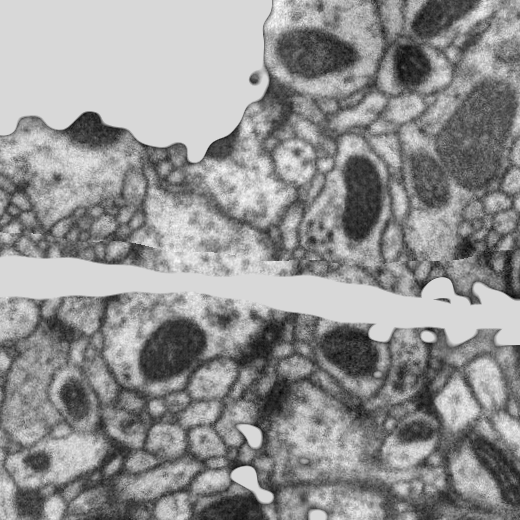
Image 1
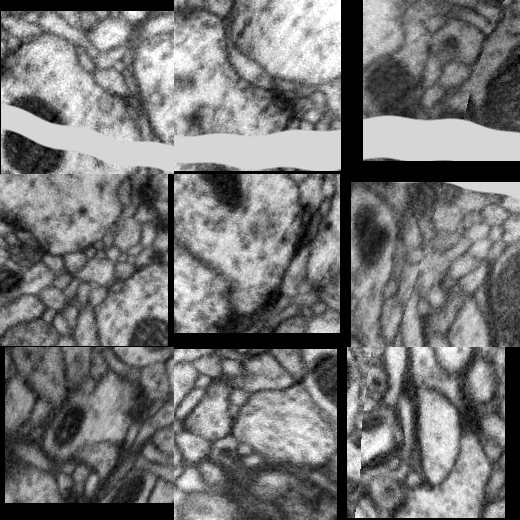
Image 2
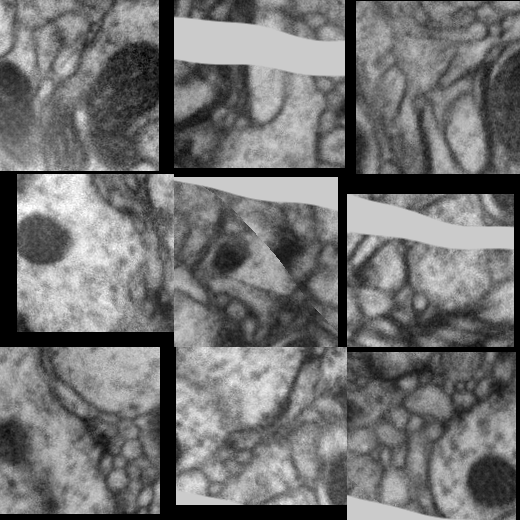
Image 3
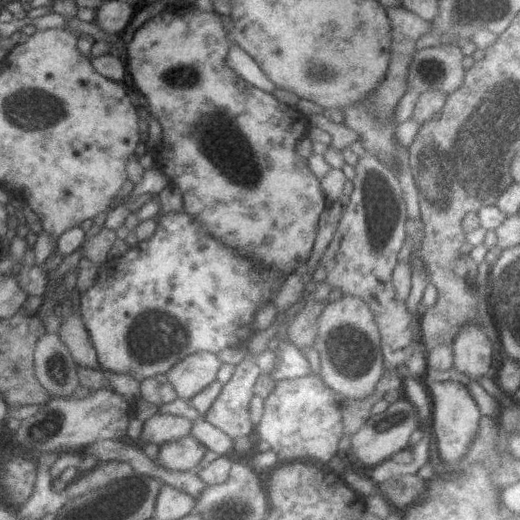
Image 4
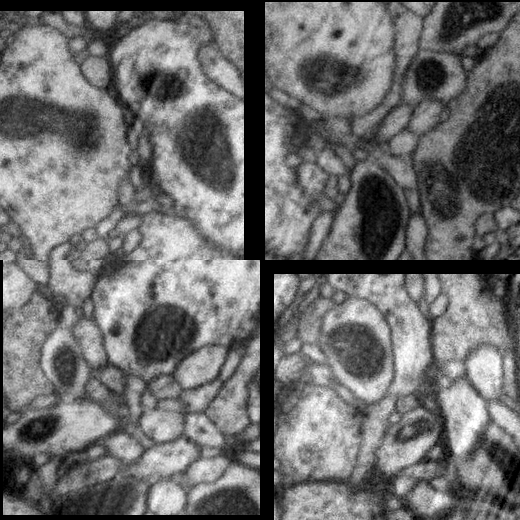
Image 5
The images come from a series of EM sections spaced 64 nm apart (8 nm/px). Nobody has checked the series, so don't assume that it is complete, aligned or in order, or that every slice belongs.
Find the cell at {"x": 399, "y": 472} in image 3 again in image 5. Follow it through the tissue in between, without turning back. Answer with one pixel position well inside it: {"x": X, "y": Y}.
{"x": 63, "y": 361}

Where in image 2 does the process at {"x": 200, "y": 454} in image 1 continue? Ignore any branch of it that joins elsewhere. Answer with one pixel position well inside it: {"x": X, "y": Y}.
{"x": 194, "y": 450}

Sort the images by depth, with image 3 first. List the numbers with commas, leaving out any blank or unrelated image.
3, 2, 4, 5, 1

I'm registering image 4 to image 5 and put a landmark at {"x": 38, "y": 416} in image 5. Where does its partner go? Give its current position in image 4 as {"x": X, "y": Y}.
{"x": 36, "y": 424}

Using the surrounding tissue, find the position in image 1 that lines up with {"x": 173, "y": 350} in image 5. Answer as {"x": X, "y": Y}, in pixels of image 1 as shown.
{"x": 181, "y": 363}

